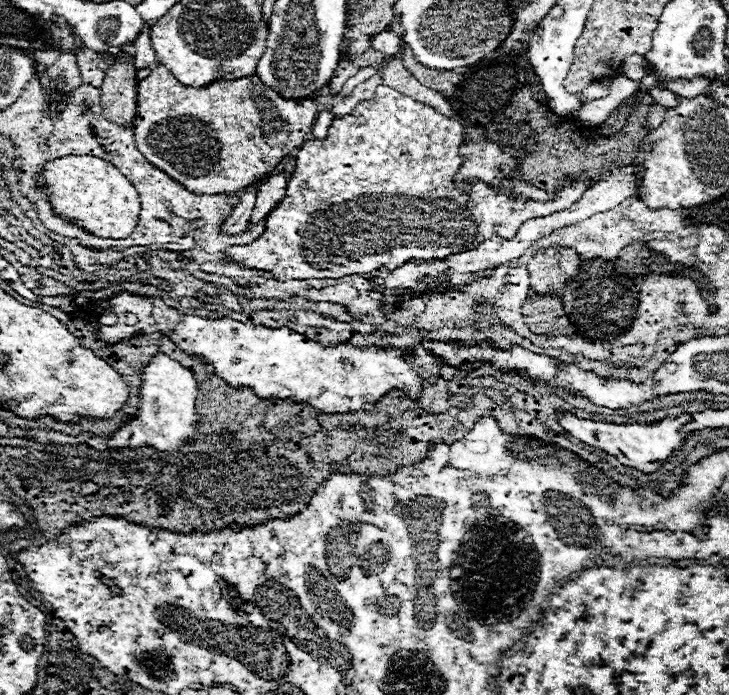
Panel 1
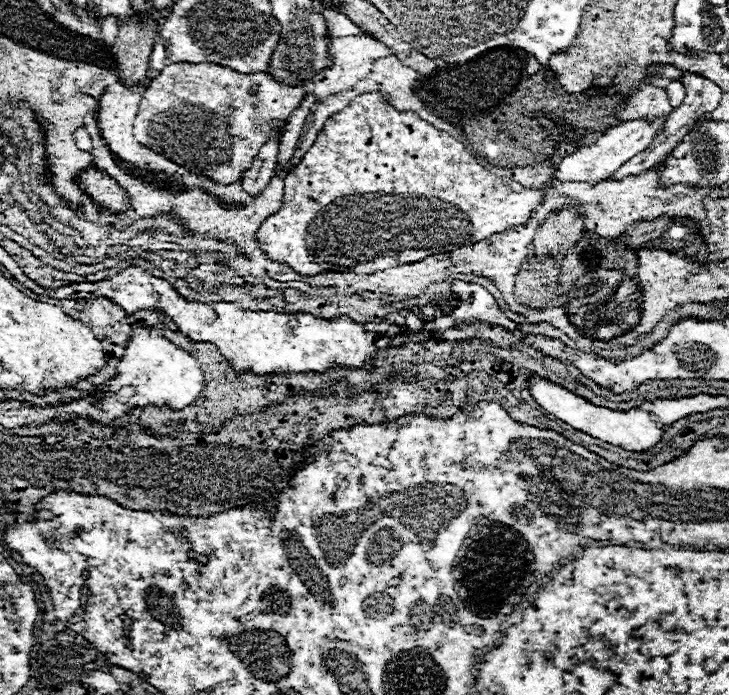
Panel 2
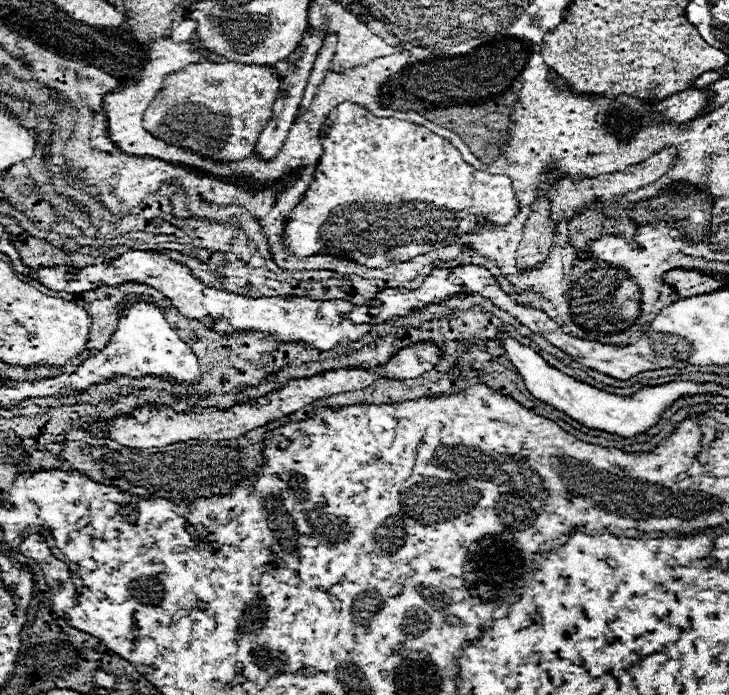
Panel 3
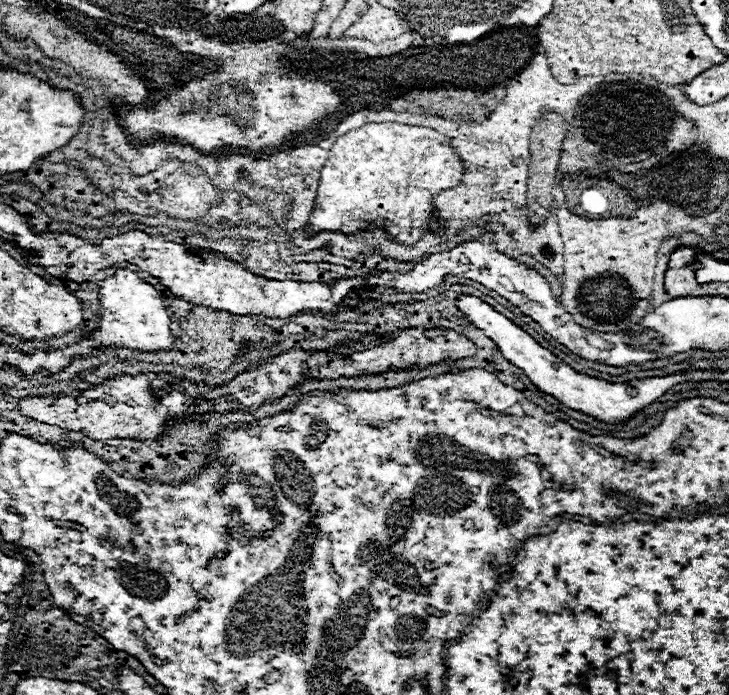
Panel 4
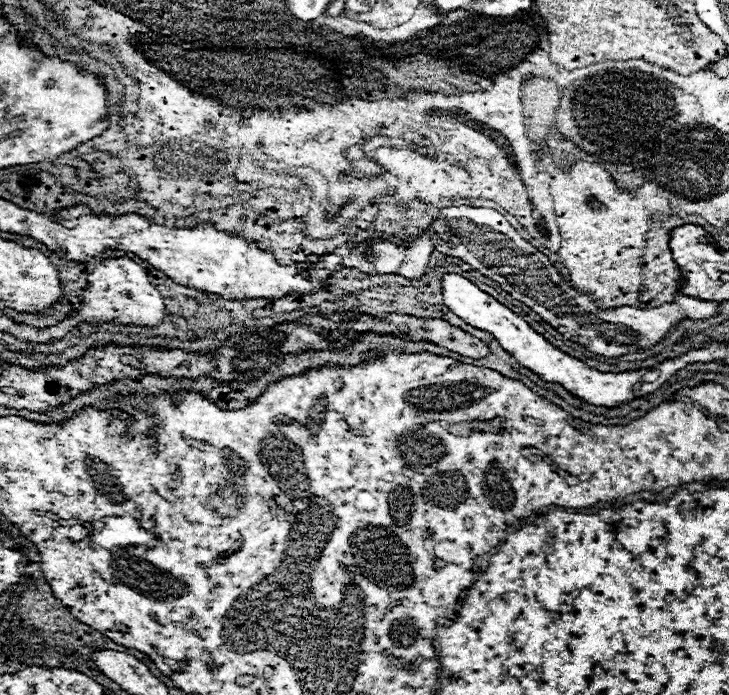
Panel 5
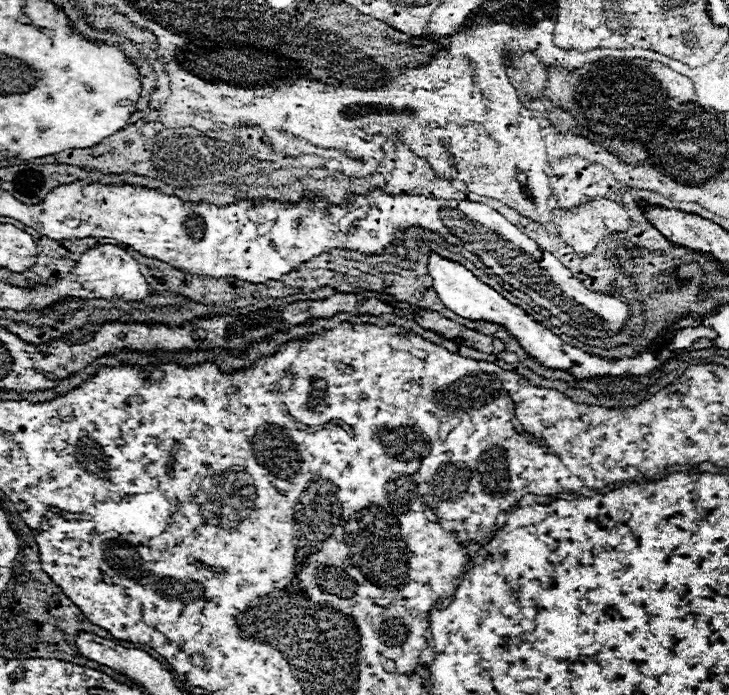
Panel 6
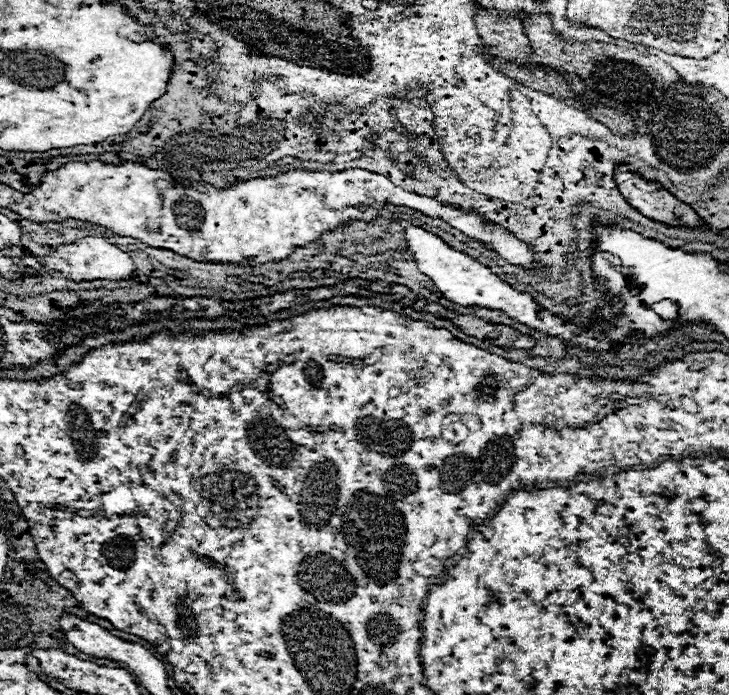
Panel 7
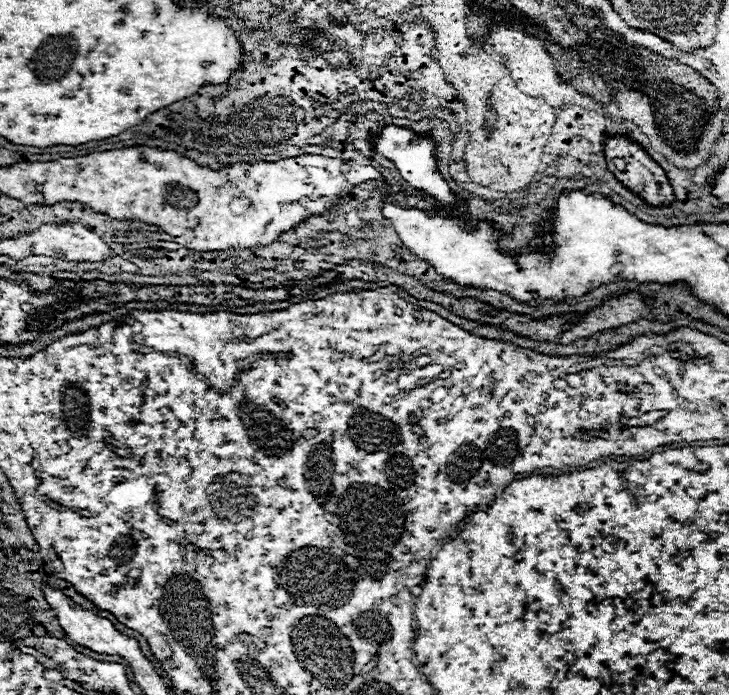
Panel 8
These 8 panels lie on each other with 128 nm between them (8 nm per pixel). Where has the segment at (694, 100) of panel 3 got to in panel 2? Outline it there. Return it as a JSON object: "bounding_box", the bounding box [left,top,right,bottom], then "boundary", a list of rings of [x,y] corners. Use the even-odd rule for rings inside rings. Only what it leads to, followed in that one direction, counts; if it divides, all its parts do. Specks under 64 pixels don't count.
{"bounding_box":[556,116,668,184],"boundary":[[[660,116],[654,120],[646,120],[646,118],[638,118],[638,120],[626,120],[620,126],[610,128],[606,134],[602,134],[596,144],[584,146],[580,150],[576,150],[574,154],[566,156],[560,162],[560,168],[556,172],[558,180],[570,180],[570,182],[590,182],[596,184],[602,178],[612,176],[624,162],[628,162],[628,158],[636,156],[638,152],[642,152],[644,148],[648,148],[648,144],[654,140],[654,136],[664,128],[668,116]]]}

